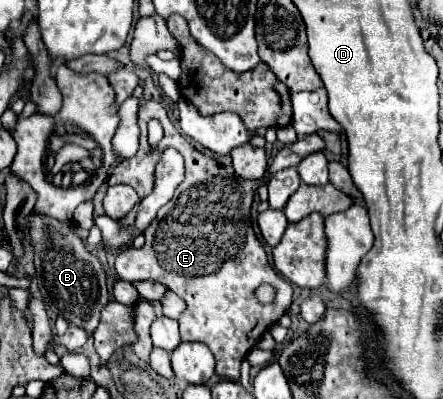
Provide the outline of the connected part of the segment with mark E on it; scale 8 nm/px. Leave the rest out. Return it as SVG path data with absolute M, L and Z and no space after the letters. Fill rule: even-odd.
M156 100L150 102L142 102L140 104L140 112L138 112L138 126L140 126L140 148L138 152L128 158L122 160L112 174L108 176L108 186L116 186L116 184L128 184L136 190L142 199L149 195L154 185L155 167L159 161L163 151L167 148L174 148L184 156L184 182L176 188L176 196L172 198L172 202L168 202L164 206L164 210L158 212L158 216L154 218L154 222L146 228L146 244L144 248L136 250L136 248L124 248L118 256L116 256L116 274L126 280L126 282L138 282L138 280L154 280L154 282L162 282L168 290L172 290L174 294L178 294L188 308L184 310L184 314L180 316L180 336L184 342L204 342L214 358L216 358L216 374L238 382L240 380L240 364L244 360L244 356L256 346L256 342L262 338L262 334L268 330L270 324L278 322L280 316L290 308L292 304L292 286L290 282L286 282L284 278L280 278L274 268L268 264L266 252L260 246L260 242L254 236L252 224L250 224L250 206L252 206L252 198L254 192L260 184L264 184L264 180L270 176L270 172L262 178L262 180L242 180L234 174L234 170L220 166L214 158L204 156L202 152L198 152L184 136L178 134L176 126L170 122L166 110L162 108L162 104L158 104ZM148 120L160 120L162 128L164 128L164 138L159 143L158 149L151 151L147 142L147 124ZM260 284L272 284L276 288L276 298L272 304L264 306L256 300L254 290Z

